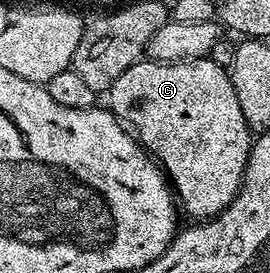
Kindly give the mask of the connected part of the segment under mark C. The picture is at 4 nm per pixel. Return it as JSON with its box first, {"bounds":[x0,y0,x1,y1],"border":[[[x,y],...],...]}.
{"bounds":[106,59,254,221],"border":[[[199,59],[198,61],[190,61],[189,63],[153,63],[151,61],[141,61],[130,65],[130,69],[126,69],[126,73],[122,73],[122,77],[118,77],[118,81],[114,81],[114,85],[109,87],[106,92],[108,98],[107,106],[113,115],[120,120],[121,123],[127,125],[134,132],[140,141],[140,146],[160,164],[173,192],[178,200],[178,207],[181,212],[184,211],[189,215],[189,220],[203,221],[205,219],[213,219],[218,213],[222,213],[222,209],[226,209],[226,205],[230,205],[230,201],[234,201],[234,197],[240,191],[240,186],[244,183],[244,170],[248,164],[250,157],[250,149],[254,142],[254,133],[246,125],[246,117],[242,117],[242,109],[238,105],[238,96],[234,94],[234,85],[230,81],[227,70],[217,65],[213,59]]]}

